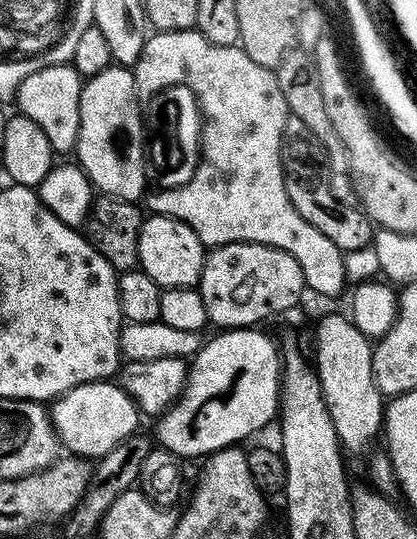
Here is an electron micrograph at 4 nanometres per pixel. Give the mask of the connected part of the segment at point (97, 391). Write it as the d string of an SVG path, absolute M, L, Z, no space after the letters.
M96 380L87 382L83 386L75 386L52 401L49 408L49 419L52 420L53 427L57 429L58 441L64 447L66 444L69 447L68 451L78 458L106 456L119 442L123 442L128 436L132 436L138 431L137 416L139 417L137 403L121 389L120 383L109 380Z

